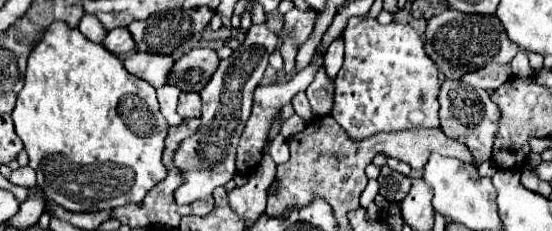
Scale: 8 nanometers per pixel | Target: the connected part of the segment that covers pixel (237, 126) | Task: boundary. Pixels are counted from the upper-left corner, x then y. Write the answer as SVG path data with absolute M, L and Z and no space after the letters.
M254 25L246 33L246 41L228 59L220 61L212 79L200 91L202 97L202 125L200 131L186 139L176 151L176 165L184 171L186 183L176 191L176 201L188 205L196 199L212 195L220 185L234 179L236 171L236 143L242 135L246 119L252 109L252 93L258 87L270 53L278 47L278 37L266 25Z

